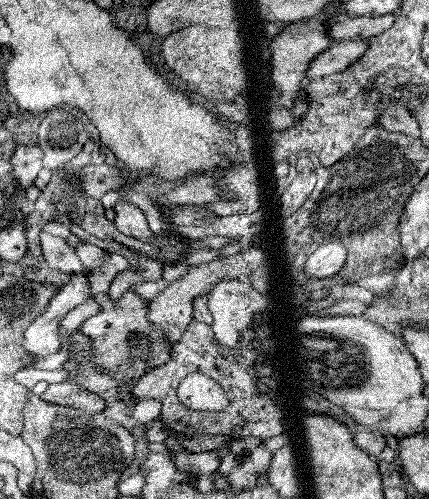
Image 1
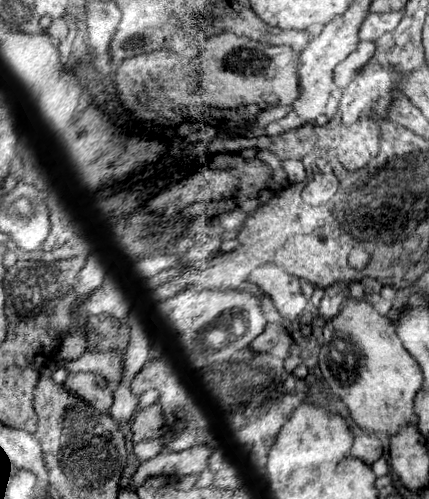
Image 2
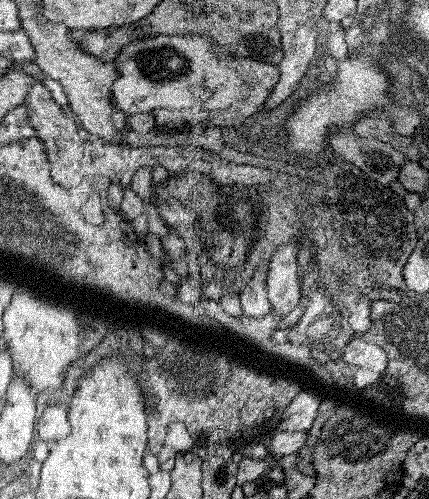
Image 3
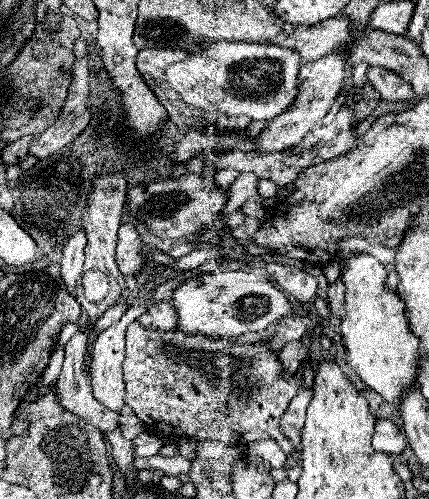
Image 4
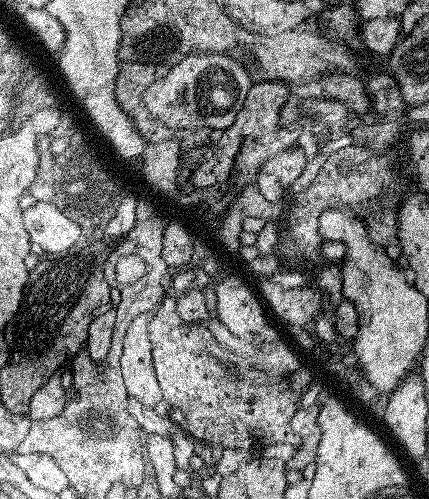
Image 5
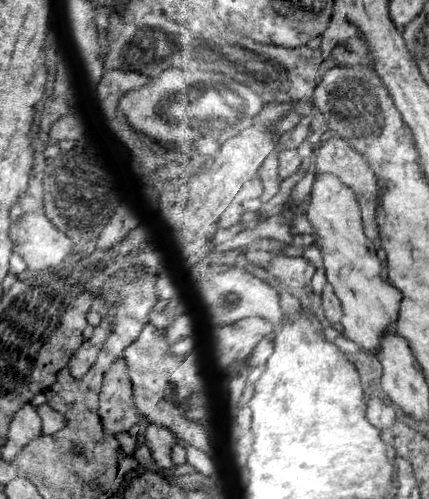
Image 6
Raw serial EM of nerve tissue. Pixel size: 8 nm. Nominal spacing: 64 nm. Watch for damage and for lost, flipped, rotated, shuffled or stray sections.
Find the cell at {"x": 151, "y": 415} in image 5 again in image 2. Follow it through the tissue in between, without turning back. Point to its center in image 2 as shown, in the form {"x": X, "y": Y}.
{"x": 89, "y": 385}

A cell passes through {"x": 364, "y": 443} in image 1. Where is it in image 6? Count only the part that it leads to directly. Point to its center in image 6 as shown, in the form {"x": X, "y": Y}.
{"x": 381, "y": 413}

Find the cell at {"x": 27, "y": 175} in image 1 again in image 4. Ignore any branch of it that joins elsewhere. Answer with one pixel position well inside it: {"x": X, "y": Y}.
{"x": 16, "y": 152}

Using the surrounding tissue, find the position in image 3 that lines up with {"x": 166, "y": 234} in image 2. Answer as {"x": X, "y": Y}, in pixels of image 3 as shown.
{"x": 217, "y": 245}

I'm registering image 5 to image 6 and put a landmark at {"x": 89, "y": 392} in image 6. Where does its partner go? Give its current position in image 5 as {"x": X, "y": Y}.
{"x": 109, "y": 366}

